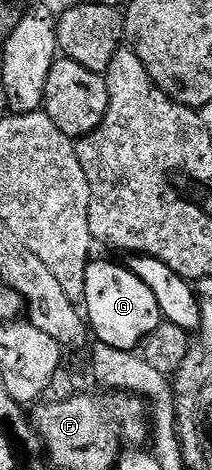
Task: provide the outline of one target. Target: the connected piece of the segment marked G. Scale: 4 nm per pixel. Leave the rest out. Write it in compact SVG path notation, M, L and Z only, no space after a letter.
M97 260L86 265L84 278L84 316L89 331L98 335L97 343L118 348L121 352L137 349L142 339L164 322L156 297L126 266Z

